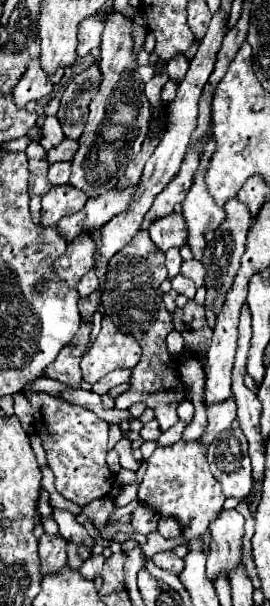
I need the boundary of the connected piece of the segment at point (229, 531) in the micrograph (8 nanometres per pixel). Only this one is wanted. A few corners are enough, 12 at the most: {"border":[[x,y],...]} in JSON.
{"border":[[221,510],[210,524],[206,576],[216,582],[242,560],[244,516]]}

